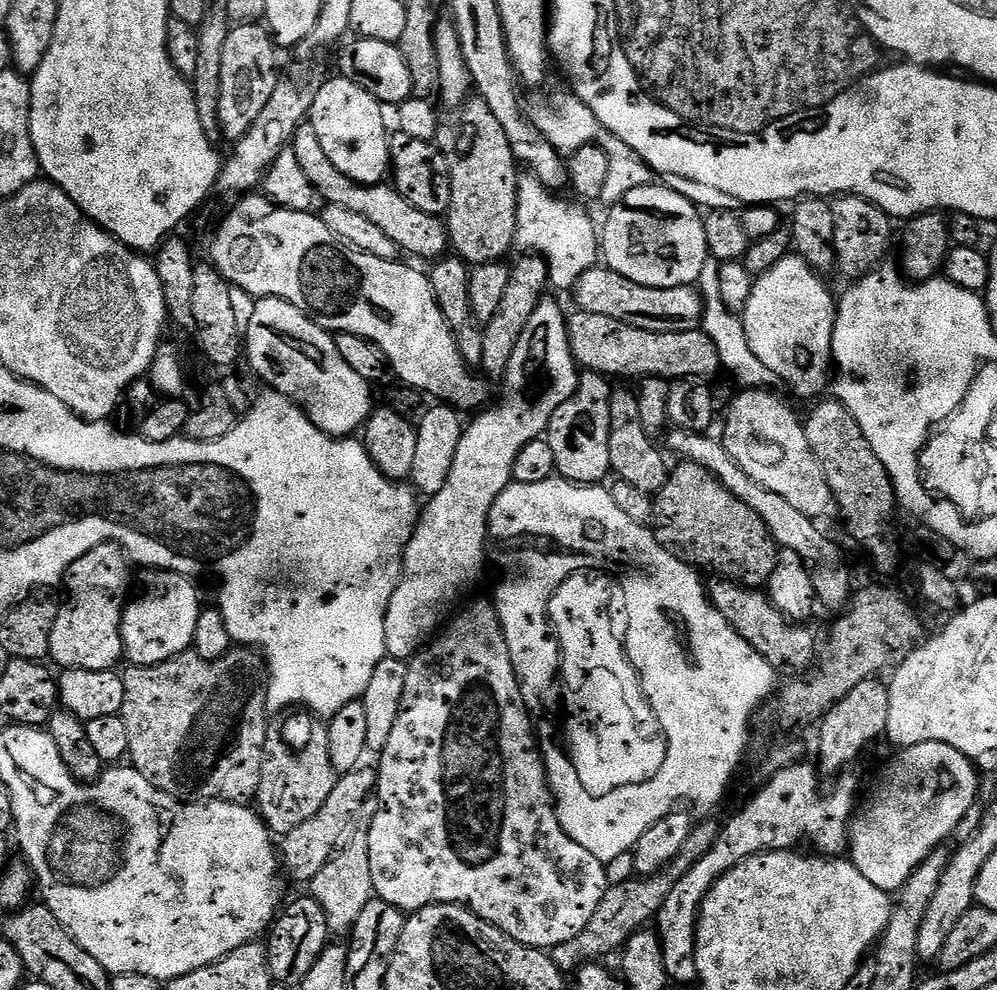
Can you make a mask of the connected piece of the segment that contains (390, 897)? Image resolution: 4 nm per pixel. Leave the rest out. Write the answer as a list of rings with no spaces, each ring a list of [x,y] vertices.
[[[484,600],[470,605],[465,612],[459,612],[451,617],[447,627],[431,643],[407,661],[406,690],[402,690],[402,706],[398,710],[398,719],[394,721],[390,742],[386,742],[386,746],[378,753],[380,764],[378,763],[374,796],[380,801],[376,804],[376,817],[373,818],[372,825],[367,825],[366,828],[372,890],[379,899],[394,906],[402,914],[417,912],[431,904],[463,904],[495,931],[497,928],[498,931],[505,932],[503,935],[507,939],[517,940],[527,948],[553,950],[559,944],[560,947],[568,945],[571,940],[578,938],[578,934],[582,934],[582,930],[586,930],[586,922],[594,918],[594,910],[598,910],[608,889],[608,869],[605,861],[599,860],[591,847],[578,846],[578,842],[574,842],[574,838],[570,838],[566,830],[562,830],[552,789],[546,786],[545,777],[541,775],[546,768],[544,758],[538,747],[533,717],[529,716],[528,707],[524,705],[510,650],[506,646],[501,613],[496,613],[495,606]]]

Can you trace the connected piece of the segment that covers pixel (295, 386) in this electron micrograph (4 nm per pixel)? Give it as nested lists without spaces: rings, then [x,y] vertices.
[[[265,296],[257,299],[254,306],[254,318],[250,321],[246,335],[246,364],[248,360],[249,366],[268,383],[267,387],[271,391],[280,392],[293,404],[297,404],[318,430],[333,438],[348,438],[356,434],[356,431],[359,433],[368,423],[369,416],[374,411],[374,388],[362,375],[355,373],[347,365],[338,352],[333,337],[333,333],[318,327],[311,316],[307,316],[290,302]]]

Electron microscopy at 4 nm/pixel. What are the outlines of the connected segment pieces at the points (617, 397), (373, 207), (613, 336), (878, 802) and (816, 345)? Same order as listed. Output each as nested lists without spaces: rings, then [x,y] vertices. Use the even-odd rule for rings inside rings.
[[[613,387],[610,396],[610,468],[612,472],[617,472],[616,476],[621,481],[644,492],[649,498],[655,497],[662,490],[670,471],[670,464],[664,461],[656,444],[657,441],[648,436],[646,430],[642,430],[642,413],[638,411],[636,392],[633,389]]]
[[[353,181],[332,182],[332,186],[342,186],[344,190],[332,188],[323,196],[323,199],[328,204],[337,204],[345,207],[346,210],[362,215],[363,218],[368,218],[405,253],[406,251],[413,252],[414,255],[428,260],[427,262],[432,262],[449,251],[449,233],[445,221],[441,217],[426,214],[415,208],[410,202],[406,202],[406,198],[402,198],[402,194],[396,191],[391,183],[374,184],[374,192],[369,188],[365,192],[356,192],[354,185],[356,184]]]
[[[575,311],[567,317],[568,341],[571,342],[572,356],[577,365],[587,371],[599,372],[601,375],[613,378],[644,379],[646,376],[662,377],[669,382],[678,379],[710,380],[708,378],[721,371],[721,362],[715,344],[700,328],[682,332],[646,331],[638,327],[631,327],[628,323],[619,322],[616,318],[609,318],[604,314],[590,314]]]
[[[922,742],[895,753],[897,756],[888,764],[888,769],[880,776],[876,789],[868,801],[859,805],[852,818],[850,837],[850,859],[860,871],[862,878],[874,882],[878,890],[889,894],[899,893],[904,884],[914,874],[914,870],[935,848],[945,843],[944,839],[959,829],[971,808],[977,807],[976,795],[980,792],[980,776],[971,759],[963,756],[954,746],[942,742]]]
[[[785,258],[774,265],[769,272],[760,276],[752,285],[752,293],[742,315],[746,338],[750,348],[762,362],[773,371],[781,381],[783,379],[800,396],[819,397],[820,391],[830,384],[832,359],[832,329],[834,323],[827,318],[825,299],[829,295],[828,288],[800,260]]]

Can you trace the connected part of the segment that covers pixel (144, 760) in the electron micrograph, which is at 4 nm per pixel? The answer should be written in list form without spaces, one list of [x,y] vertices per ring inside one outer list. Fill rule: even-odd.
[[[236,646],[231,651],[228,651],[224,657],[218,658],[217,661],[206,661],[206,659],[196,655],[195,651],[189,650],[180,653],[180,655],[174,658],[170,658],[165,663],[156,664],[153,668],[132,666],[129,667],[129,672],[125,671],[123,673],[124,704],[120,707],[119,714],[125,720],[127,737],[129,738],[127,755],[130,759],[132,758],[130,760],[131,767],[143,774],[147,780],[151,780],[154,787],[160,789],[160,791],[173,794],[181,794],[180,792],[192,794],[196,788],[196,780],[200,780],[200,776],[204,776],[204,772],[208,772],[208,764],[212,764],[212,756],[216,756],[219,751],[225,750],[226,745],[233,739],[234,729],[239,725],[249,697],[253,695],[252,685],[254,685],[254,679],[251,675],[245,675],[244,672],[232,672],[232,668],[266,668],[266,665],[263,655],[257,649],[247,646]]]

